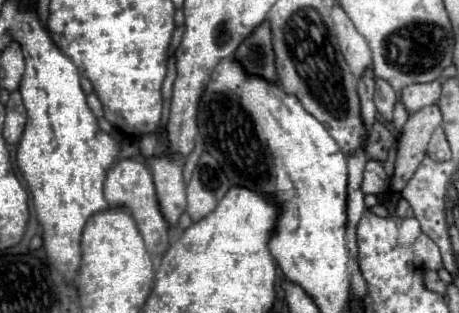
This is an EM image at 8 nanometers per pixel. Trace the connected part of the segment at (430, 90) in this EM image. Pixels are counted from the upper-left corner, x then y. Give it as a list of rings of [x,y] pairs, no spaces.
[[[428,82],[428,84],[410,84],[402,90],[402,104],[408,110],[408,114],[418,112],[420,108],[436,104],[440,96],[440,82]]]

